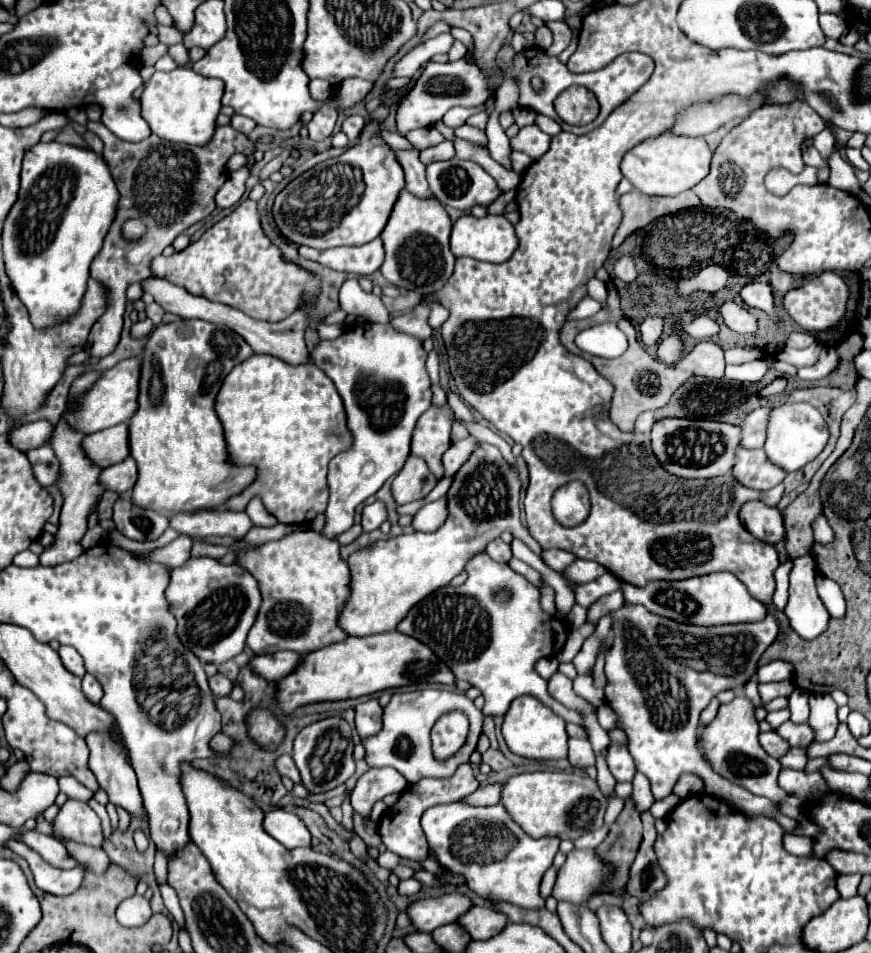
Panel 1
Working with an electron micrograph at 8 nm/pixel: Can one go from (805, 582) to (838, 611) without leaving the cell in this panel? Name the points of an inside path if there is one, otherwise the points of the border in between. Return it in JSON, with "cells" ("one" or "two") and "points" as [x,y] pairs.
{"cells":"two","points":[[818,574],[816,578],[817,591],[820,595],[820,598],[823,599],[824,604],[828,609],[828,612],[830,612],[831,619]]}

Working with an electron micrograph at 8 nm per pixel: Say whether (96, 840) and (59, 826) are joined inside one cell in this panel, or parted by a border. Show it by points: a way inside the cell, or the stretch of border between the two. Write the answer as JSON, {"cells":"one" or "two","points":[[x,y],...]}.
{"cells":"one","points":[[90,839]]}

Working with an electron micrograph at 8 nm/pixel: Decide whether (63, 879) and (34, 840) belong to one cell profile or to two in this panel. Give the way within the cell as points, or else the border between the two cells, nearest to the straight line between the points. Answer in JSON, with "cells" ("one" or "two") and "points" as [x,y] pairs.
{"cells":"two","points":[[19,841],[38,852],[48,864],[56,866],[56,868],[67,870],[77,868],[79,865]]}

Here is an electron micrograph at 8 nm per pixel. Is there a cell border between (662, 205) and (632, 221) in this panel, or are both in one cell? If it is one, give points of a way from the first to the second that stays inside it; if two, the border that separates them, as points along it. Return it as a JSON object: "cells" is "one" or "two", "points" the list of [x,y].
{"cells":"one","points":[[647,216]]}

